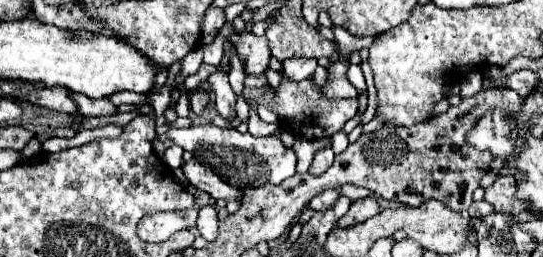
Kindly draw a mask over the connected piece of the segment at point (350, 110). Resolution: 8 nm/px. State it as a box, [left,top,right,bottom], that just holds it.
[244,72,358,140]

